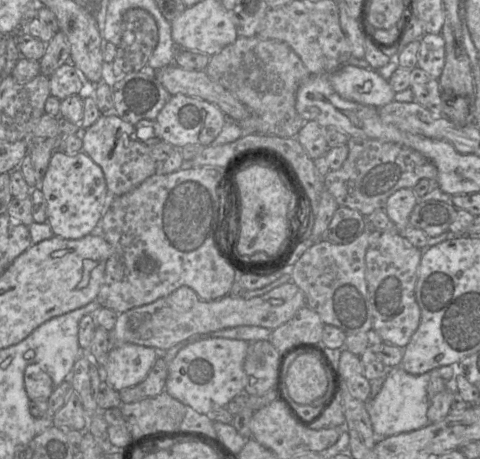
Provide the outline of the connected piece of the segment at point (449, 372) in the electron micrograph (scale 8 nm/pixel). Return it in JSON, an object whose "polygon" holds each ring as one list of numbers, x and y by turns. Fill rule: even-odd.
{"polygon":[[457,365,442,366,424,374,413,375,401,366,389,369,385,382,379,393,366,402,366,407,375,434,375,443,399,433,410,432,429,424,427,410,430,400,427,396,427,386,431,376,440,376,448,384,452,384,457,375]]}

